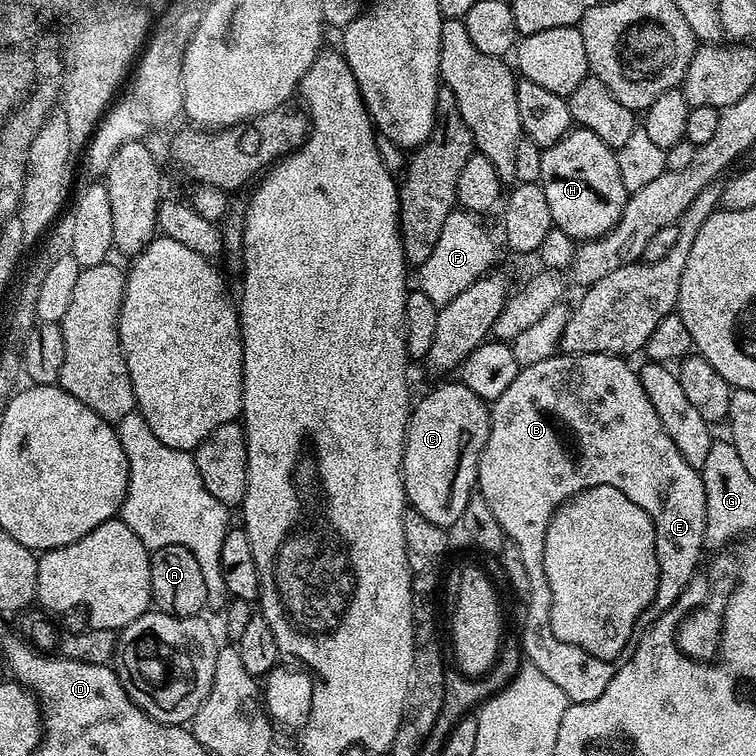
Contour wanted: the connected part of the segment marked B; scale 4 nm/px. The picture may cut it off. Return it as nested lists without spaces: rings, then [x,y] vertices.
[[[606,353],[555,354],[545,361],[521,367],[514,382],[510,382],[510,386],[506,386],[506,390],[502,390],[500,397],[491,405],[488,437],[480,455],[480,465],[476,468],[478,492],[486,498],[486,502],[490,502],[490,510],[494,510],[494,518],[498,518],[498,526],[502,526],[505,537],[515,544],[521,556],[527,558],[529,581],[543,582],[546,578],[546,573],[540,572],[540,563],[536,555],[540,553],[540,536],[544,536],[544,524],[548,521],[553,504],[579,497],[580,493],[586,492],[586,486],[590,484],[607,488],[616,487],[618,491],[624,489],[628,492],[628,496],[632,496],[634,503],[637,500],[692,500],[692,508],[700,504],[700,524],[706,526],[706,490],[702,486],[700,473],[682,458],[682,454],[678,454],[678,446],[670,442],[670,434],[666,434],[662,422],[658,422],[658,413],[655,412],[654,406],[650,406],[650,398],[646,398],[646,390],[642,390],[637,369],[631,368],[627,362],[629,361],[623,355]]]

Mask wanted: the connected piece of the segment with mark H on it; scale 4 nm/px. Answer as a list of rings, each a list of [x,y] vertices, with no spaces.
[[[578,127],[569,130],[562,139],[554,142],[554,146],[543,149],[542,174],[538,183],[546,194],[546,202],[550,205],[550,218],[553,225],[577,242],[606,235],[618,222],[630,195],[622,182],[614,149],[606,146],[606,142],[598,138],[598,134],[590,134],[590,130]]]

